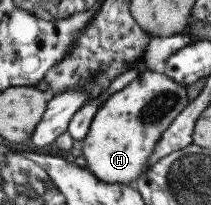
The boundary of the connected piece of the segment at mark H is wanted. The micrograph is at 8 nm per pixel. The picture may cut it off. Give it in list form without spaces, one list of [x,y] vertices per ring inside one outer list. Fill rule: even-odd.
[[[161,71],[140,72],[135,79],[132,79],[125,87],[112,93],[94,113],[90,121],[87,134],[82,142],[81,156],[87,162],[86,169],[97,179],[105,183],[122,183],[133,185],[133,181],[147,169],[146,161],[152,152],[154,145],[161,139],[163,131],[174,120],[188,103],[185,95],[185,88],[180,83],[175,83]]]

